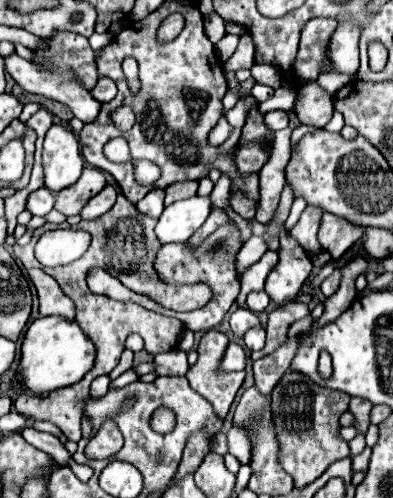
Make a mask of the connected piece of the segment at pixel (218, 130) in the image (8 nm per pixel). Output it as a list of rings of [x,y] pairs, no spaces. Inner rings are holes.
[[[223,116],[223,118],[217,122],[217,126],[211,130],[211,140],[209,140],[209,142],[211,142],[213,146],[223,144],[223,142],[231,136],[231,130],[233,130],[233,128],[231,128],[231,124],[229,124],[229,122],[227,122],[227,118]]]

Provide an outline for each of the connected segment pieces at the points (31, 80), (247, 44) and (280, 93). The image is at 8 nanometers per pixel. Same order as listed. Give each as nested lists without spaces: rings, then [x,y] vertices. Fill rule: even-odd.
[[[11,54],[11,56],[5,58],[5,70],[11,74],[11,78],[13,78],[23,90],[33,92],[33,94],[41,94],[41,96],[47,96],[47,98],[53,98],[53,100],[59,100],[59,102],[67,104],[67,106],[71,108],[71,112],[73,112],[81,122],[93,122],[93,120],[97,118],[97,114],[99,114],[101,104],[99,104],[95,98],[91,98],[89,90],[85,90],[85,88],[79,84],[79,80],[77,80],[77,76],[75,76],[73,72],[63,72],[63,74],[59,74],[59,72],[39,70],[33,62],[29,62],[29,60],[25,60],[25,58],[17,56],[17,54]]]
[[[245,32],[245,34],[241,34],[241,40],[239,40],[239,46],[237,46],[235,54],[225,62],[225,70],[237,72],[237,70],[241,70],[241,68],[251,68],[251,66],[255,64],[253,54],[255,54],[253,40],[251,40],[251,36]]]
[[[281,86],[281,88],[275,90],[275,94],[269,100],[259,104],[259,114],[267,114],[267,112],[273,110],[289,112],[293,108],[293,102],[295,102],[295,90]]]

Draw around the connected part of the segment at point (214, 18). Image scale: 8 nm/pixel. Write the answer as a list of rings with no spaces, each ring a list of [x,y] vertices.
[[[215,12],[205,16],[205,34],[211,42],[219,42],[225,36],[225,20]]]

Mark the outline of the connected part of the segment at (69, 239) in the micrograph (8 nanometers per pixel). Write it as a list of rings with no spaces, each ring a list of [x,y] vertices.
[[[51,230],[39,238],[35,246],[35,258],[47,266],[69,264],[87,252],[89,242],[91,236],[83,230]]]

